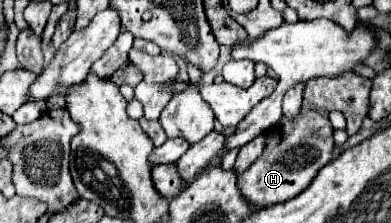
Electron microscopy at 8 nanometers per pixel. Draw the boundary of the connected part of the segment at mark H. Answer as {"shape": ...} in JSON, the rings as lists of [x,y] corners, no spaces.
{"shape":[[[303,107],[293,119],[281,117],[275,125],[265,131],[265,149],[261,157],[237,177],[241,195],[255,207],[283,203],[293,199],[297,193],[307,189],[313,177],[331,161],[333,155],[333,125],[325,113]]]}

